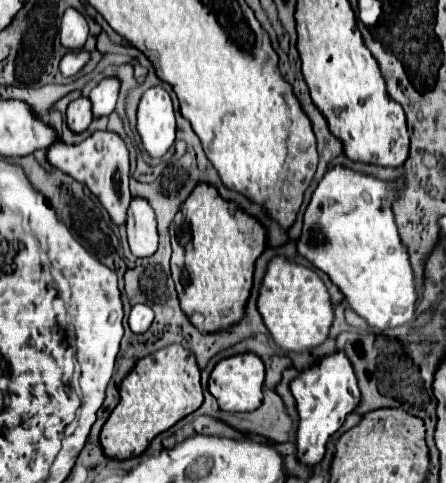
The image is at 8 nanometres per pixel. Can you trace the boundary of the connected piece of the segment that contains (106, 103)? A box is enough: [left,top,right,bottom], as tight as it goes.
[89,76,121,116]

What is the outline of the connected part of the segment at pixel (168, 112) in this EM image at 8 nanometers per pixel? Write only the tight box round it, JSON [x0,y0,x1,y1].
[137,86,175,158]

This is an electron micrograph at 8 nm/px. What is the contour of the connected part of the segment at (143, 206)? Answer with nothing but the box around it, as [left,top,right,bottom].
[127,196,157,258]

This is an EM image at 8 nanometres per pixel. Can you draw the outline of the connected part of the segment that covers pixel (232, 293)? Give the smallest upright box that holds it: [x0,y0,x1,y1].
[175,184,265,332]

